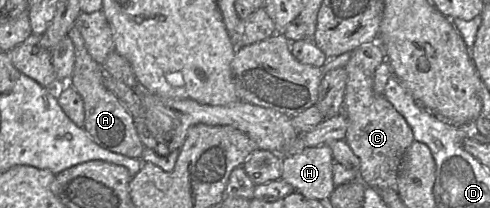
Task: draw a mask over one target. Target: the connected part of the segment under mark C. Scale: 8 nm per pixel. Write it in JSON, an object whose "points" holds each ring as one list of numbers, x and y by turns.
{"points":[[379,43,362,45,351,52,351,57,345,66,347,82,343,113,348,123,345,142,360,160,358,179,366,187,397,191,398,173,414,137,404,117,384,95,376,94,373,90,375,70,385,60,385,51]]}

